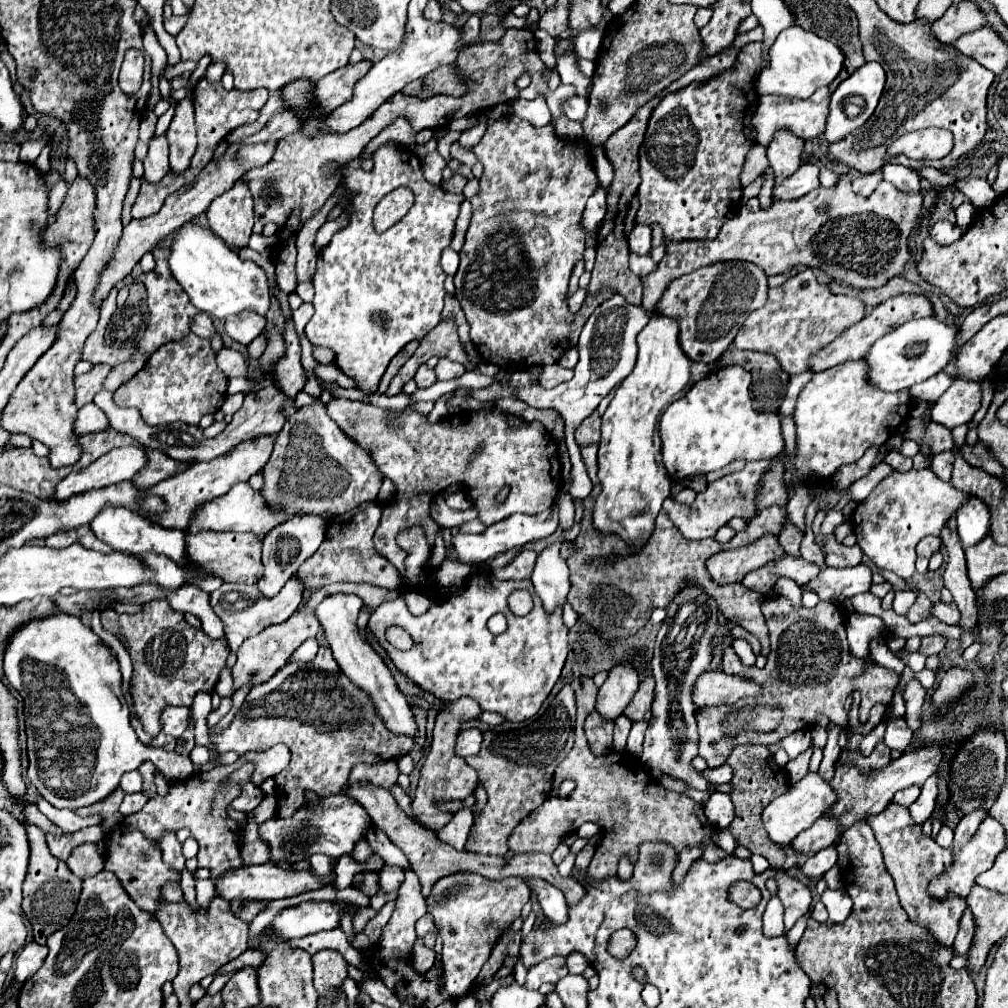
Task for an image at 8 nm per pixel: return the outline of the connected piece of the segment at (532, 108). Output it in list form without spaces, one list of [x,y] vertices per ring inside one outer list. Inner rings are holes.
[[[514,99],[508,103],[508,111],[516,117],[522,117],[522,119],[534,123],[534,127],[542,127],[542,125],[548,125],[552,121],[550,109],[548,109],[546,101],[542,101],[542,99],[538,99],[538,101]]]

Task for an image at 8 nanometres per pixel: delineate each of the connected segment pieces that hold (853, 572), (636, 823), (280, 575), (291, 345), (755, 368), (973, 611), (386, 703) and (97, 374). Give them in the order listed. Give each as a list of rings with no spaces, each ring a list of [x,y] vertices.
[[[856,565],[854,569],[822,569],[820,575],[808,581],[804,587],[814,591],[820,601],[842,603],[858,593],[866,593],[872,585],[872,571],[868,565]]]
[[[588,677],[574,679],[572,687],[576,691],[578,703],[576,739],[568,757],[556,767],[554,779],[574,779],[578,785],[568,797],[548,799],[538,809],[534,809],[534,813],[530,813],[530,817],[526,817],[510,835],[510,851],[552,853],[564,835],[576,833],[576,829],[586,821],[594,821],[600,825],[602,839],[596,847],[596,855],[588,867],[588,873],[594,879],[602,879],[616,875],[618,857],[622,853],[628,853],[632,861],[636,861],[638,843],[662,839],[672,843],[680,853],[686,845],[696,845],[708,839],[716,831],[716,827],[706,819],[700,803],[686,797],[684,793],[664,789],[658,781],[650,779],[650,773],[642,769],[640,759],[630,753],[610,751],[604,757],[596,757],[590,751],[586,735],[582,733],[582,725],[588,713],[594,711],[598,687]]]
[[[294,515],[290,521],[286,521],[286,525],[278,525],[278,529],[272,529],[264,537],[262,547],[264,571],[262,577],[258,579],[258,589],[262,591],[262,595],[274,597],[284,587],[284,583],[298,571],[298,567],[318,551],[326,535],[326,525],[328,523],[318,515]]]
[[[292,319],[284,325],[284,341],[288,353],[284,361],[278,363],[278,377],[282,381],[282,391],[286,393],[286,397],[296,397],[308,381],[308,373],[300,363],[300,343]]]
[[[728,347],[722,355],[722,367],[742,365],[752,375],[750,395],[754,401],[754,409],[760,413],[776,411],[782,403],[784,393],[778,391],[786,387],[788,373],[782,373],[778,361],[768,353],[754,353],[754,351],[740,351],[736,347]]]
[[[950,517],[940,531],[940,539],[948,553],[948,563],[944,569],[944,585],[950,589],[954,603],[960,609],[960,621],[958,627],[964,629],[960,637],[960,649],[964,651],[974,643],[972,629],[978,625],[978,607],[976,607],[976,595],[972,591],[968,573],[966,573],[966,557],[964,549],[956,531],[956,517]]]
[[[336,593],[324,597],[324,601],[316,607],[316,619],[320,621],[320,627],[324,629],[326,641],[330,643],[330,649],[334,653],[334,659],[338,661],[342,673],[350,677],[358,687],[366,689],[370,693],[380,717],[384,717],[386,727],[394,733],[406,733],[406,735],[416,735],[416,723],[412,717],[412,709],[406,703],[406,697],[398,691],[390,669],[384,665],[384,661],[378,657],[378,653],[362,639],[356,619],[362,609],[362,599],[356,595],[346,595],[346,593]]]
[[[98,363],[90,373],[80,375],[74,379],[74,389],[76,389],[76,397],[74,403],[78,407],[84,407],[86,403],[92,403],[94,395],[102,389],[102,381],[106,379],[106,373],[110,373],[110,365]]]

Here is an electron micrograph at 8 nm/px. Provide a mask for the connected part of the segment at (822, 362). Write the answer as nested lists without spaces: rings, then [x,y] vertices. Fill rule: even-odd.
[[[898,295],[898,297],[892,297],[892,299],[884,301],[884,303],[880,303],[878,307],[874,307],[862,321],[858,321],[856,325],[852,325],[850,329],[846,329],[830,345],[826,345],[816,355],[812,355],[810,361],[808,361],[808,371],[820,373],[820,371],[826,371],[830,367],[842,365],[846,361],[864,359],[864,355],[870,349],[870,343],[874,343],[878,337],[882,337],[882,335],[898,329],[898,325],[904,325],[910,319],[920,319],[920,317],[930,317],[930,315],[932,315],[932,305],[922,295]]]

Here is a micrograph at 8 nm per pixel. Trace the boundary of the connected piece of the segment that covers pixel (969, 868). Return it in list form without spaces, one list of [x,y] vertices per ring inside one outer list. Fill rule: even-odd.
[[[986,817],[986,821],[982,821],[982,825],[978,827],[978,831],[970,837],[968,843],[964,843],[960,847],[958,853],[952,855],[952,865],[944,871],[944,877],[936,877],[930,881],[928,885],[928,895],[932,899],[938,899],[938,901],[944,901],[950,897],[950,893],[966,899],[966,895],[970,893],[970,887],[974,885],[974,879],[988,871],[996,859],[996,855],[1006,847],[1006,835],[1002,833],[1002,825],[998,825],[998,821],[994,821],[992,817]]]

